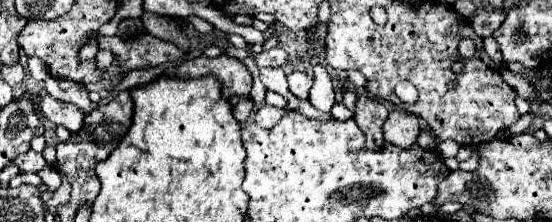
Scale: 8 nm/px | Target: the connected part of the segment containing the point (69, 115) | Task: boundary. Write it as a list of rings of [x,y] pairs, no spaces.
[[[43,94],[39,96],[37,100],[41,112],[57,126],[65,126],[71,134],[77,134],[83,126],[83,120],[85,120],[85,112],[79,110],[75,104],[67,104],[67,102],[61,102],[61,100],[55,100],[51,98],[49,94]]]

